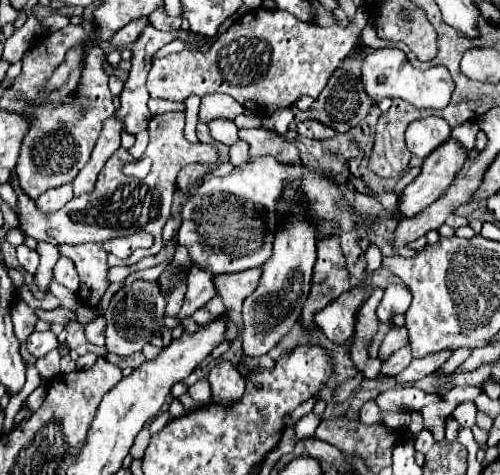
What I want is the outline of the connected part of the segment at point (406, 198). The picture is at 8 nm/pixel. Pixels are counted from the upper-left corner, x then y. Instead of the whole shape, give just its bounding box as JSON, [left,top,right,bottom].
[394,138,468,218]

